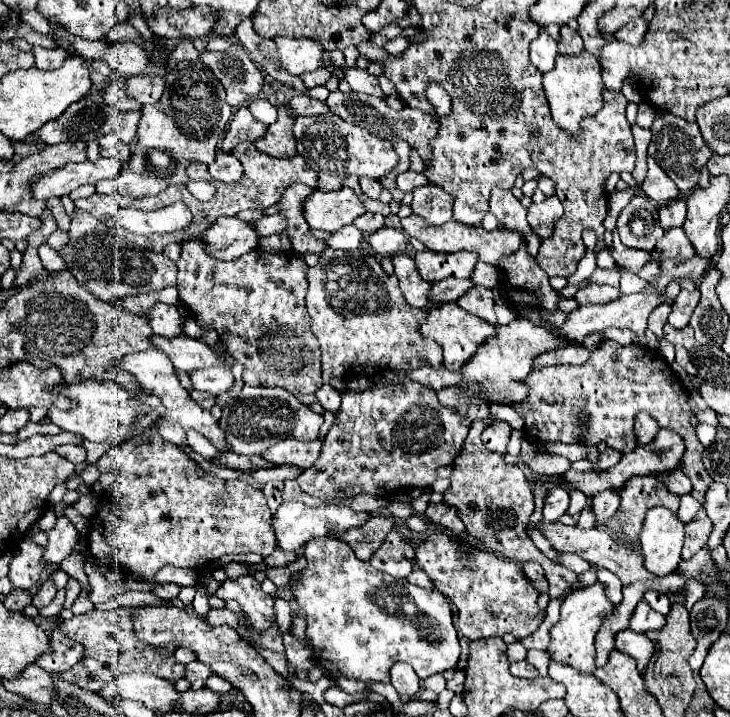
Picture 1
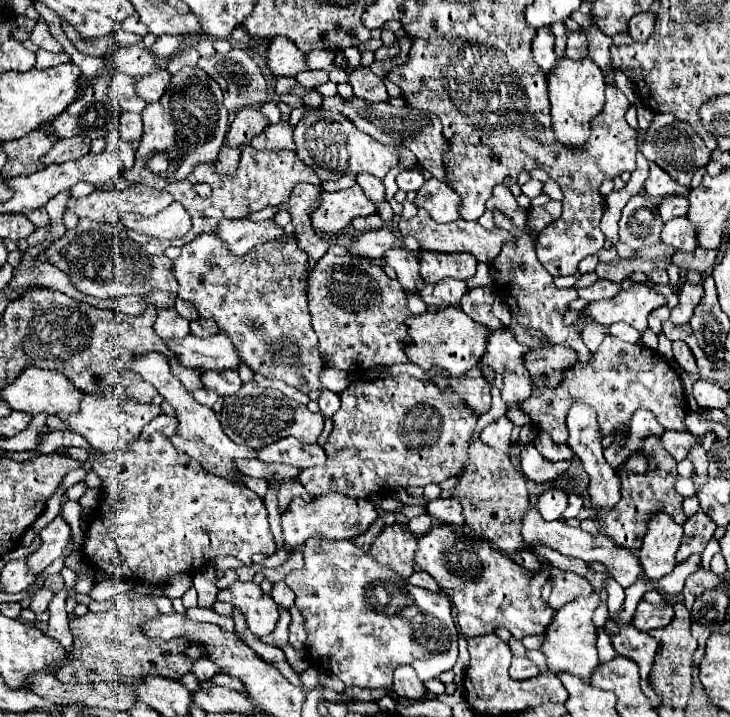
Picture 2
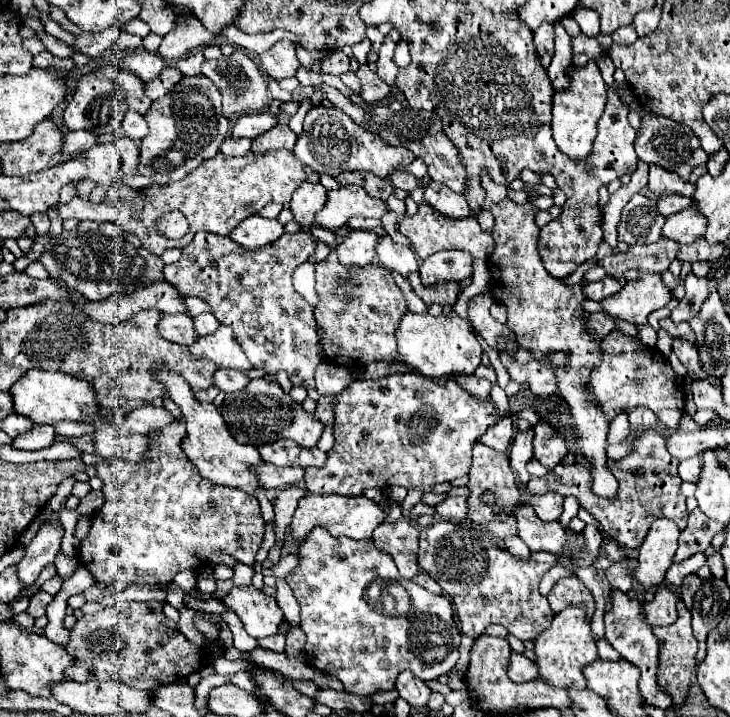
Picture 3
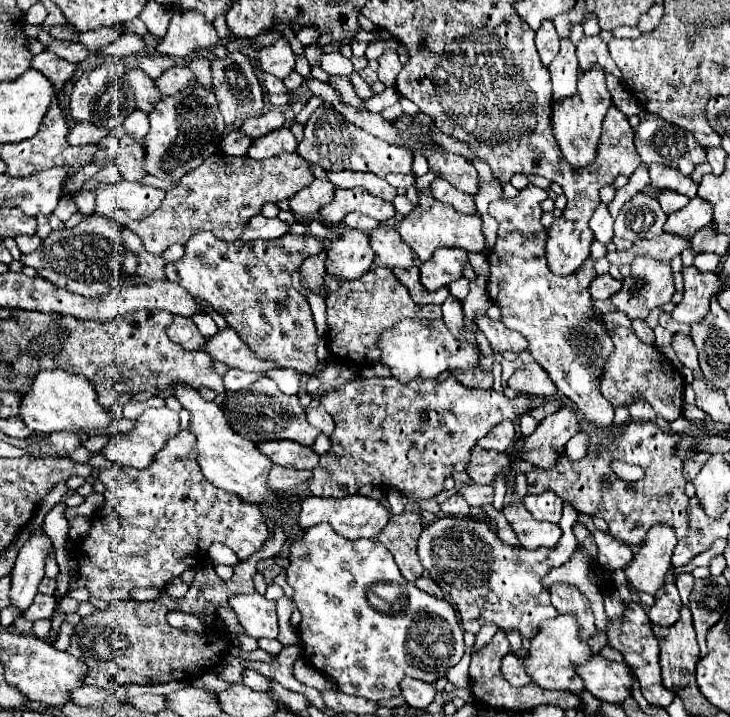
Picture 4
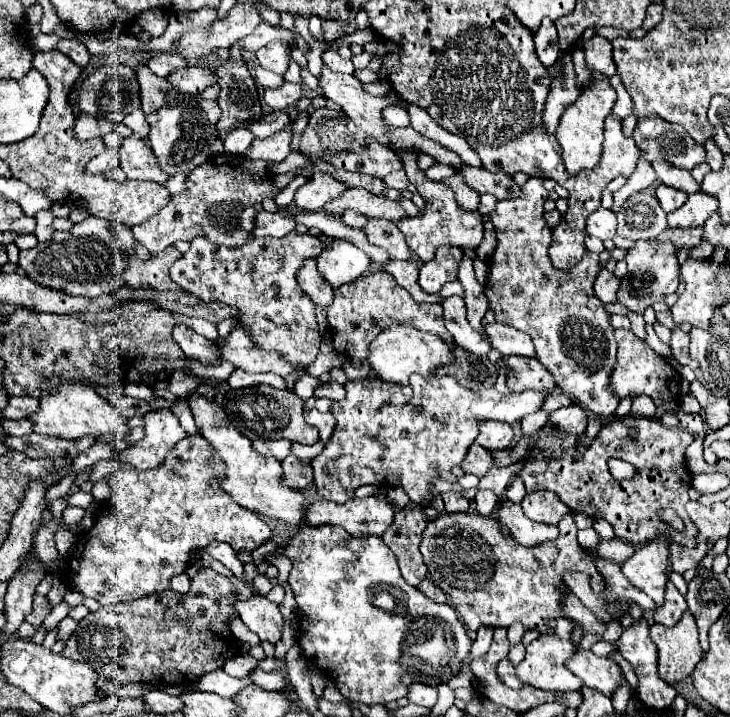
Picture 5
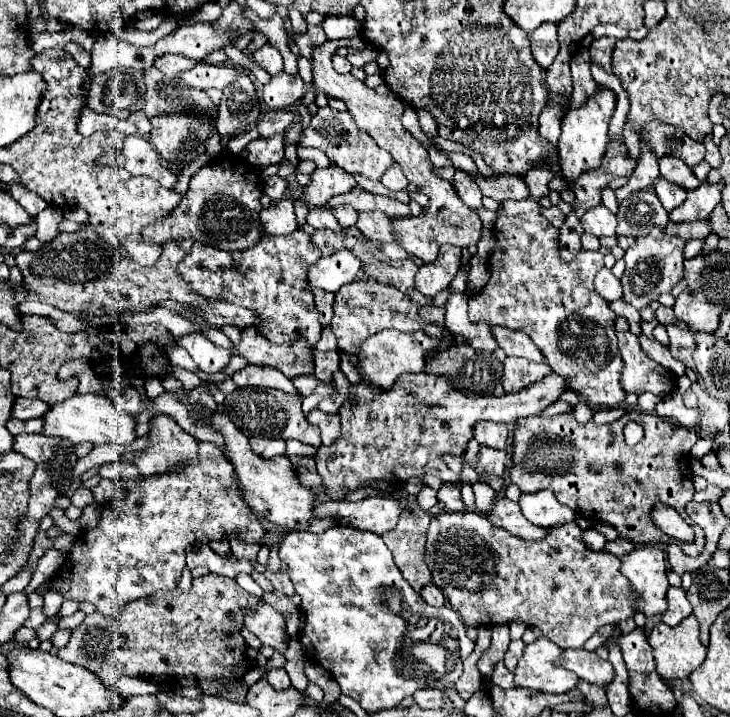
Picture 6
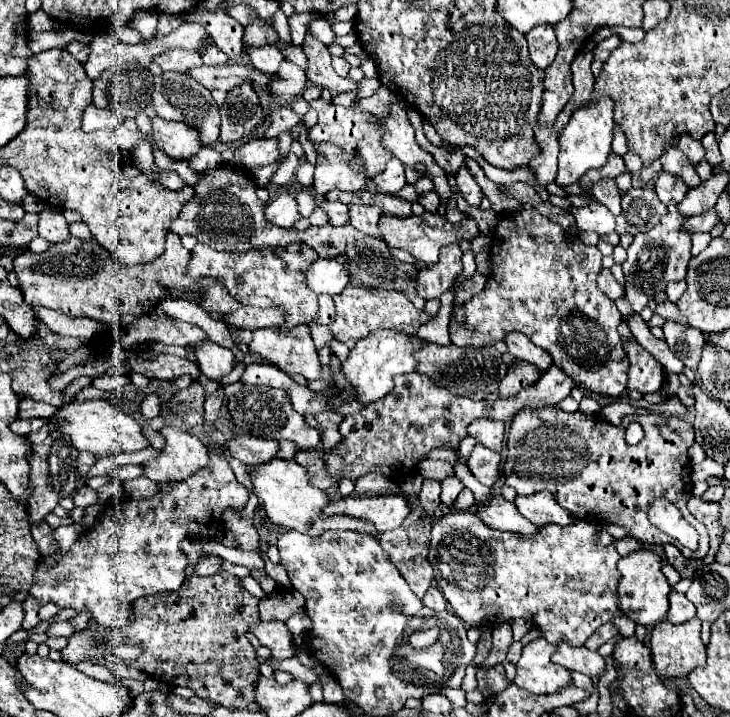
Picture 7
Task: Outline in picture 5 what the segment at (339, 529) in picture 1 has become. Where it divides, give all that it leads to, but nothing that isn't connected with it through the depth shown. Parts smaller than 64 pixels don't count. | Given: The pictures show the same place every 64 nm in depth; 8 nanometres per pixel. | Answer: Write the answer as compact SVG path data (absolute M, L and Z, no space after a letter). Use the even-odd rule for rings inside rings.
M370 496L368 500L358 500L352 498L344 504L328 502L328 500L318 500L306 508L306 520L310 526L320 526L320 524L332 524L332 526L342 526L350 536L382 536L386 528L394 520L394 506L384 498L384 496Z

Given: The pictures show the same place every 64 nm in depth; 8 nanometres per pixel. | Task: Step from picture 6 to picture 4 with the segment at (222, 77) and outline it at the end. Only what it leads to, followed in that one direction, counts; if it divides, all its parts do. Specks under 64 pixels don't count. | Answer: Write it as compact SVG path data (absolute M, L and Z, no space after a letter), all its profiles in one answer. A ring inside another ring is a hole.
M176 66L176 68L170 68L168 72L164 72L164 76L160 76L156 80L156 88L160 88L162 96L170 96L174 92L180 92L180 90L186 90L190 86L190 82L194 80L192 72L186 68L186 66Z

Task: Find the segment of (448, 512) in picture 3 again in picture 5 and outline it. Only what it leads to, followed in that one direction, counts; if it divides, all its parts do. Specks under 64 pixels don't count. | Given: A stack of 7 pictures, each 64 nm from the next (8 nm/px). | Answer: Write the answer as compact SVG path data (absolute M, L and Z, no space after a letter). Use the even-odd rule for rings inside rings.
M444 492L442 500L444 500L446 512L468 512L468 508L470 508L468 500L456 492Z

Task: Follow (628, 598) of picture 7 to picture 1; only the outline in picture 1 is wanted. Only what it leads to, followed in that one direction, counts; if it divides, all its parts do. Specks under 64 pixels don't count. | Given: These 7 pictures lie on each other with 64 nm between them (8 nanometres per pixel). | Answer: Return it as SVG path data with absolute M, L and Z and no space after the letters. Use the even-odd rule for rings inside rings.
M658 506L646 512L640 548L644 566L654 576L666 576L678 568L684 544L684 522L668 508Z

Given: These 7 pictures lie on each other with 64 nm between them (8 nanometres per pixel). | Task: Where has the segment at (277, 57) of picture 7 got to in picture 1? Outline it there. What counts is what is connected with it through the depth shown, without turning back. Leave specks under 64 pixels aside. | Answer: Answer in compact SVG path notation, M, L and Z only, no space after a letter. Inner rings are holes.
M276 38L280 66L290 74L304 74L322 66L322 48L318 40L308 38Z

